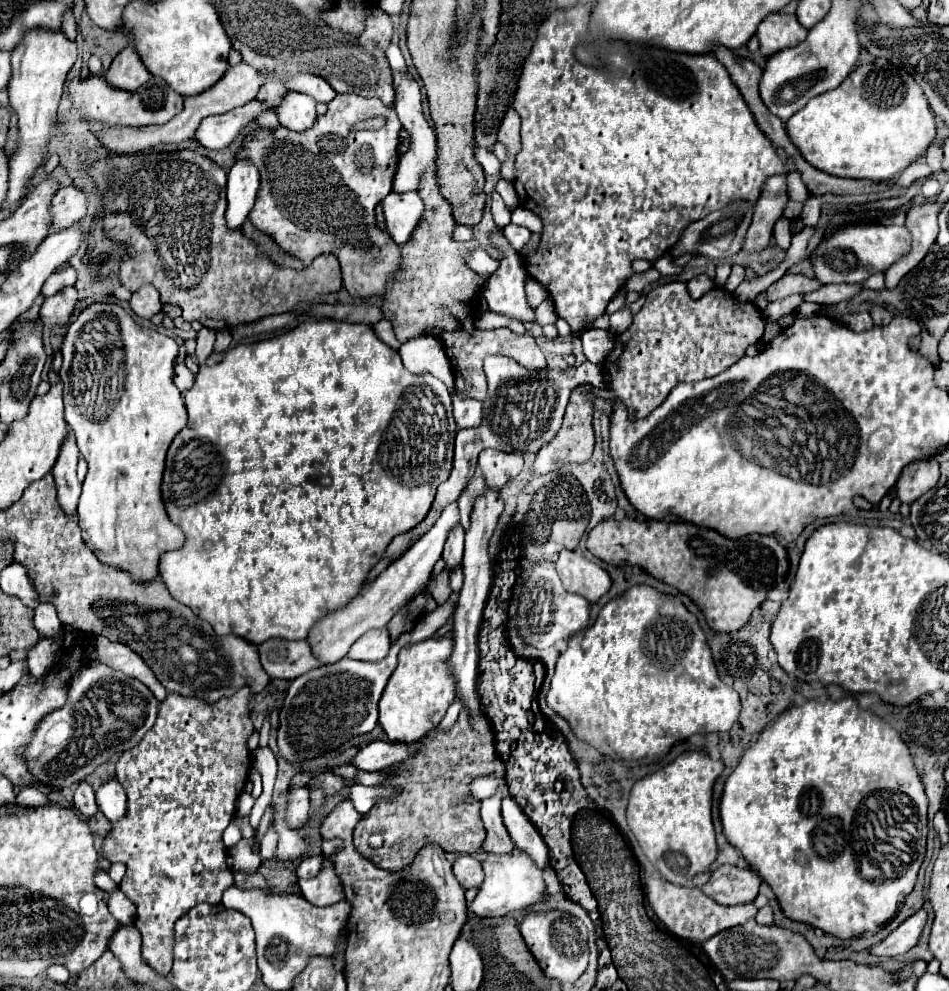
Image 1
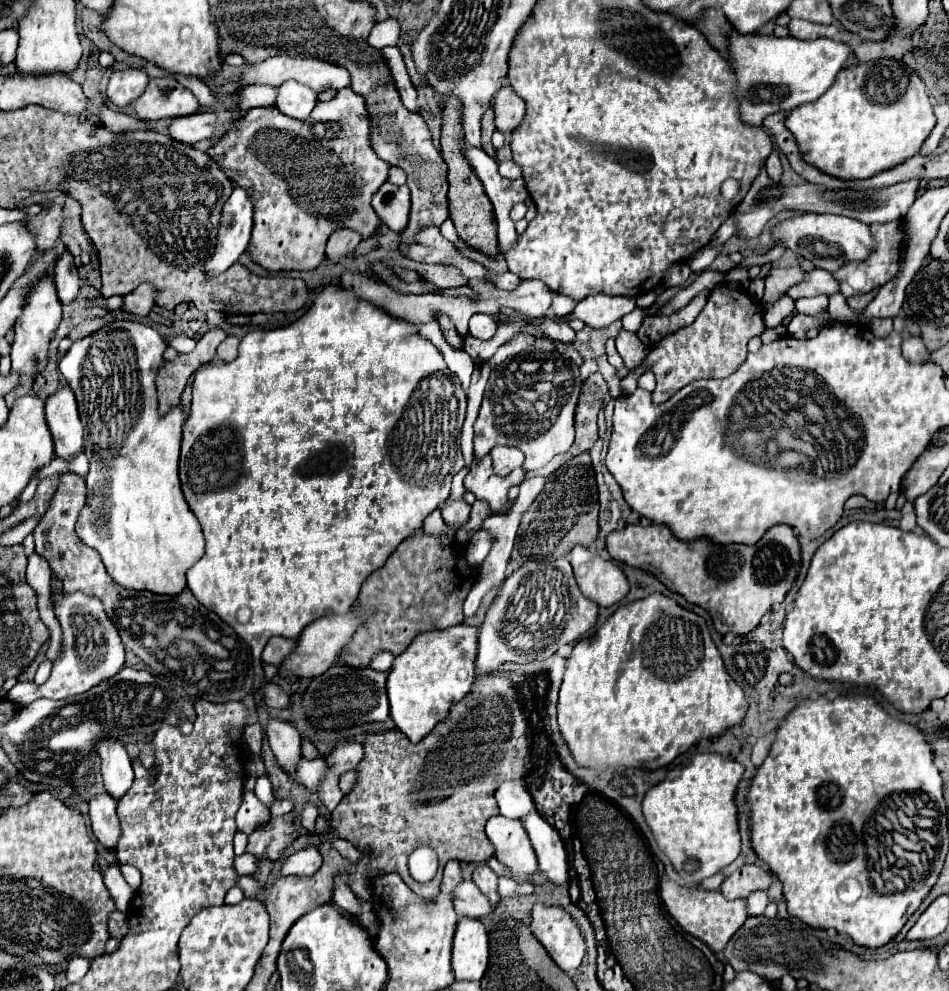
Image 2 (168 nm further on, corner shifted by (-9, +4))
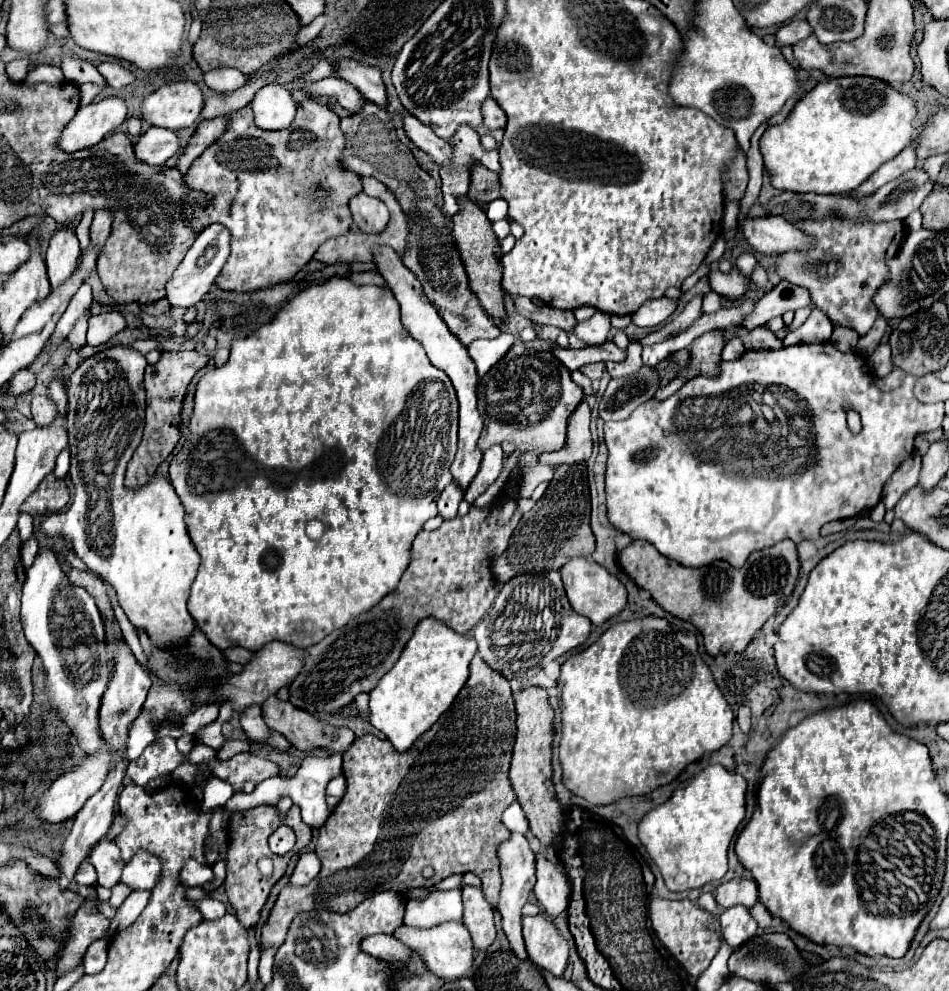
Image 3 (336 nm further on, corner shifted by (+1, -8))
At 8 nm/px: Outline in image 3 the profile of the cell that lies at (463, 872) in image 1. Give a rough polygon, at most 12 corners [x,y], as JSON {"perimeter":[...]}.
{"perimeter":[[463,887],[463,925],[477,951],[495,941],[493,909],[479,887]]}

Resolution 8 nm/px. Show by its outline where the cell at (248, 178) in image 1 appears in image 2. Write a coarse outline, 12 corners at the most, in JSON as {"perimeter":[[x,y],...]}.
{"perimeter":[[235,187],[223,207],[219,243],[207,261],[223,273],[247,249],[253,229],[249,189]]}

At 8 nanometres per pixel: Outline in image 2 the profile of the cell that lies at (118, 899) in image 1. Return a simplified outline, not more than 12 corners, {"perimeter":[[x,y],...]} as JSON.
{"perimeter":[[121,865],[127,885],[137,891],[141,873],[133,865]]}

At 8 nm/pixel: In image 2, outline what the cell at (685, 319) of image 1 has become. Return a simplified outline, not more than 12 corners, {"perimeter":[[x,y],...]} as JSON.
{"perimeter":[[715,287],[691,325],[649,347],[653,403],[729,377],[763,331],[747,291]]}

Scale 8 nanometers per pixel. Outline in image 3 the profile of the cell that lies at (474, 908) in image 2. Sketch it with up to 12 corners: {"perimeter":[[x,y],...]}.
{"perimeter":[[461,891],[409,899],[405,925],[433,927],[461,921]]}

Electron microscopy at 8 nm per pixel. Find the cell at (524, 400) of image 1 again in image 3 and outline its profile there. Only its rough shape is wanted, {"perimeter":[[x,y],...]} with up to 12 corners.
{"perimeter":[[515,343],[477,387],[479,449],[565,445],[583,399],[549,351]]}

